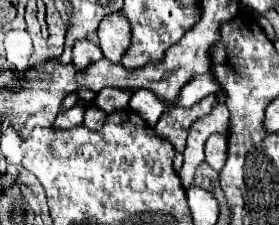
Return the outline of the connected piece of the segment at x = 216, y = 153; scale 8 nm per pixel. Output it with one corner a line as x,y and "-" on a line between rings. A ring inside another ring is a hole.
211,135
205,143
205,161
215,169
221,171
227,161
227,137
225,135

